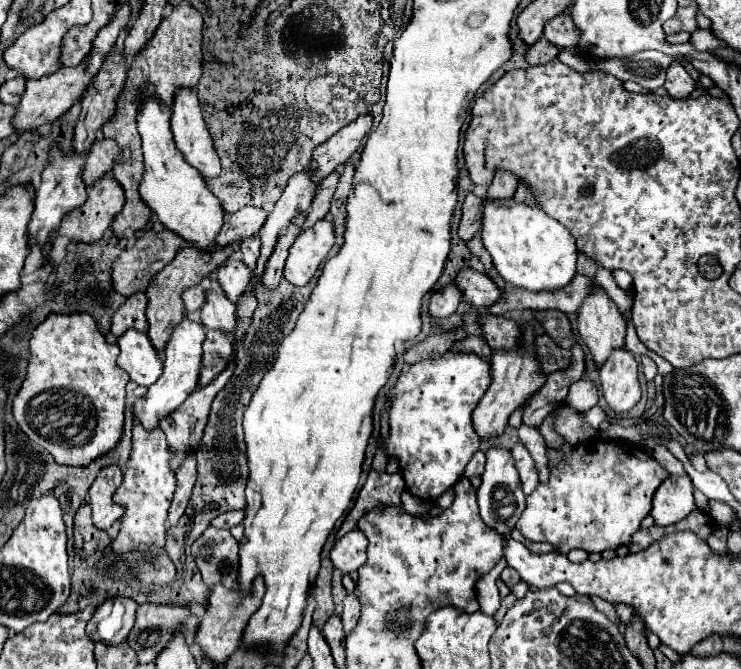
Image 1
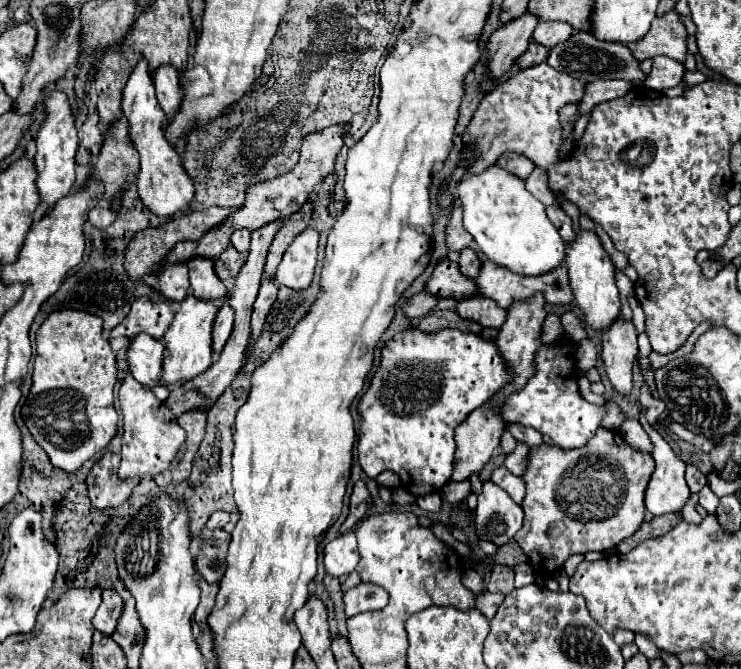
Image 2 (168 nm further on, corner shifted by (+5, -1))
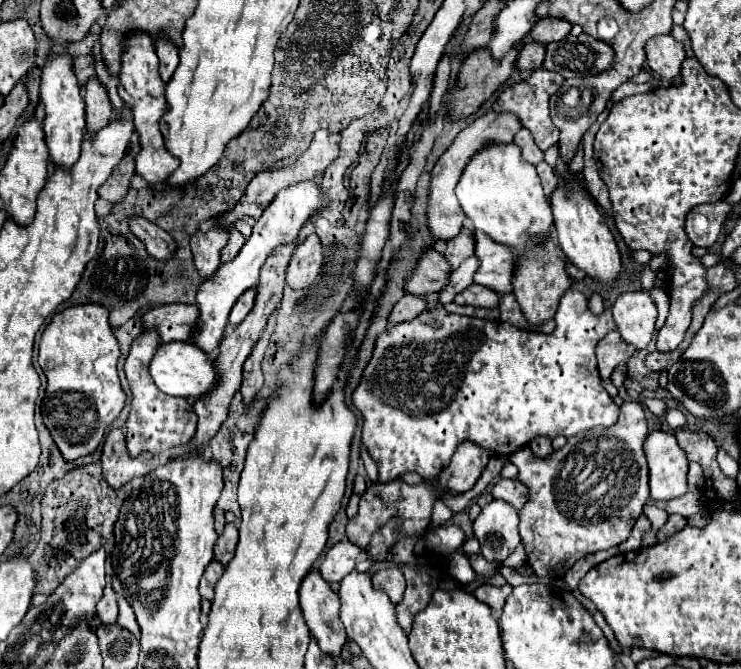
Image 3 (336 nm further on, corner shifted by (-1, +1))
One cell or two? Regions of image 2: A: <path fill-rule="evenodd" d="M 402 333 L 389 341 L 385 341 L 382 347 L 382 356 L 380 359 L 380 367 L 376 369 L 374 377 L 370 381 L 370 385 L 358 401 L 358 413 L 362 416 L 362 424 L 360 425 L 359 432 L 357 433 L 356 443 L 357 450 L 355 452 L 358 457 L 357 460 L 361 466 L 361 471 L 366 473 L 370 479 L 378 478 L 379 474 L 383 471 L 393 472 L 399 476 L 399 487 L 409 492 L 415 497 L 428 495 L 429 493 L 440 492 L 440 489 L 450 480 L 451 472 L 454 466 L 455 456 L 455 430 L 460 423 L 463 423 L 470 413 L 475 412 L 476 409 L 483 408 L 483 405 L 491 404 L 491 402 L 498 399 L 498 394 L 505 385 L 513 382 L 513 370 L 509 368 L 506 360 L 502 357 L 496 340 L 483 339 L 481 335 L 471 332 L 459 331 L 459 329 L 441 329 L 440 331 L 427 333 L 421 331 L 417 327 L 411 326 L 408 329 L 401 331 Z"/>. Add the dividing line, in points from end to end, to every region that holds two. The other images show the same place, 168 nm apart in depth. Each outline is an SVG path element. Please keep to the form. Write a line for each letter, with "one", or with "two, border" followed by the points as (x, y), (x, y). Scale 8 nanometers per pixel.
A: one

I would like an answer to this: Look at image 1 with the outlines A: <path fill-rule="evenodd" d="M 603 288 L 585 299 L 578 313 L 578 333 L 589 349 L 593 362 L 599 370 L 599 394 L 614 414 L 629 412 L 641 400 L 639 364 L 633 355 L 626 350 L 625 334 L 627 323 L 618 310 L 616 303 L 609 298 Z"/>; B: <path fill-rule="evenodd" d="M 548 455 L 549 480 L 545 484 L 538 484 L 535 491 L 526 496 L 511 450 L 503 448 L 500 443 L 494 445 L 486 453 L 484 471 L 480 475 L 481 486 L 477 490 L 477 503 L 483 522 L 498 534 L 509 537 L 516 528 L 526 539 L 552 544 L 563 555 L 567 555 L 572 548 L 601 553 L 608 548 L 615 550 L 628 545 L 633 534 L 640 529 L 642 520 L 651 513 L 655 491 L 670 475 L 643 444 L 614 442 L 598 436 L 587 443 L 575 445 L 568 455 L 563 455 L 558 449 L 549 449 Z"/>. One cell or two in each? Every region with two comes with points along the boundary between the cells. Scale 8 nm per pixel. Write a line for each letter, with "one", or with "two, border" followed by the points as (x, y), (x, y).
A: two, border (624, 349), (616, 350), (600, 368)
B: two, border (526, 496), (525, 506), (514, 525), (515, 527)

